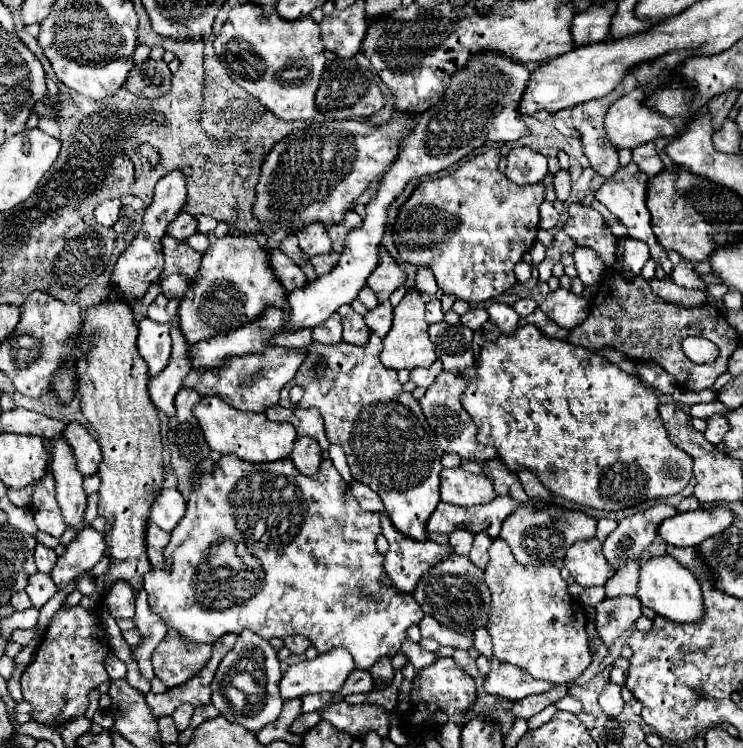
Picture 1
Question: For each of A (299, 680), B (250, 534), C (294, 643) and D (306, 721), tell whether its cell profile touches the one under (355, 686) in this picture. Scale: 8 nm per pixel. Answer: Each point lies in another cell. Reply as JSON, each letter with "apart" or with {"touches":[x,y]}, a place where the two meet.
{"A":{"touches":[346,678]},"B":{"touches":[362,669]},"C":"apart","D":"apart"}

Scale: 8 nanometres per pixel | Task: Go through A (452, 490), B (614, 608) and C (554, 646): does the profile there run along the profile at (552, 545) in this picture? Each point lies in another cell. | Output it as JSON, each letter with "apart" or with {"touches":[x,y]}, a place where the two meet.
{"A":"apart","B":"apart","C":{"touches":[515,557]}}

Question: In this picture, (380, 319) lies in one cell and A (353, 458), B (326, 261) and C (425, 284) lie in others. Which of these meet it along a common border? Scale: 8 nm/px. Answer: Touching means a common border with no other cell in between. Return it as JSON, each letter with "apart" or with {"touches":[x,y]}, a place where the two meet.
{"A":{"touches":[376,334]},"B":"apart","C":"apart"}

